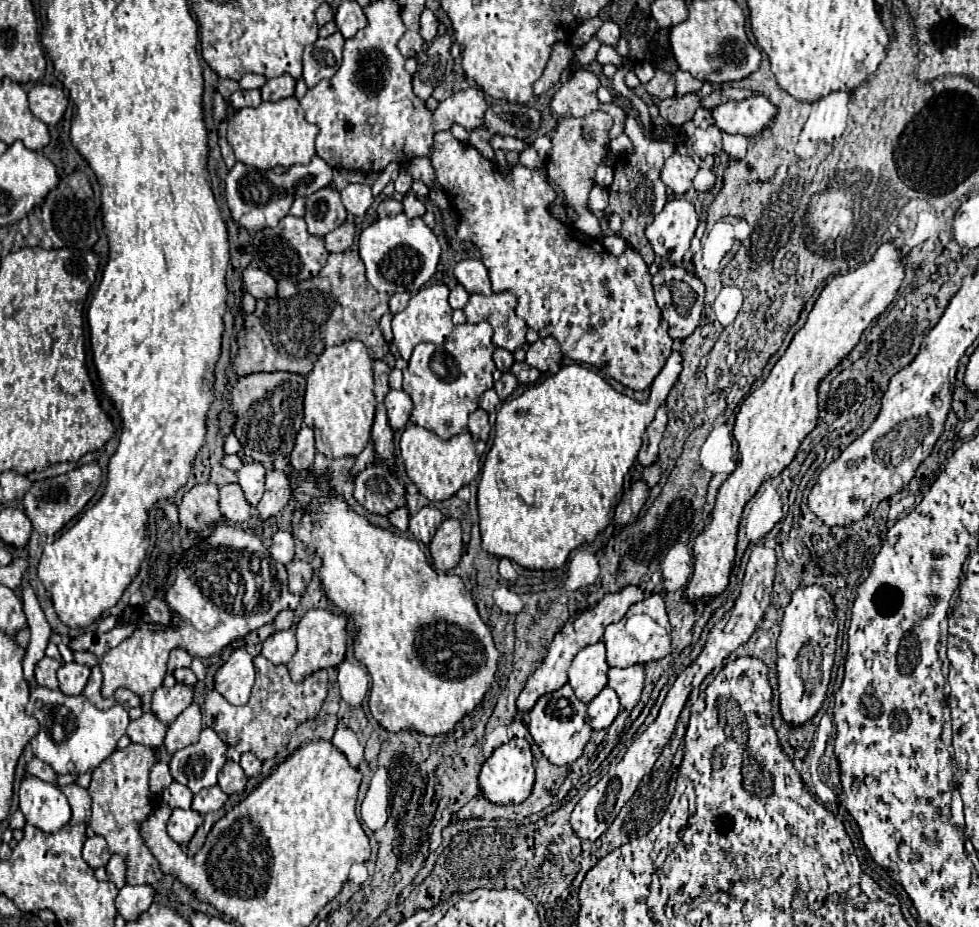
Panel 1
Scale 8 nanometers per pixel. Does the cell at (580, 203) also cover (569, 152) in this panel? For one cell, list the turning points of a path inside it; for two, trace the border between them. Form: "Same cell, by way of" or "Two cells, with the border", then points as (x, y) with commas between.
Same cell, by way of (570, 178)

